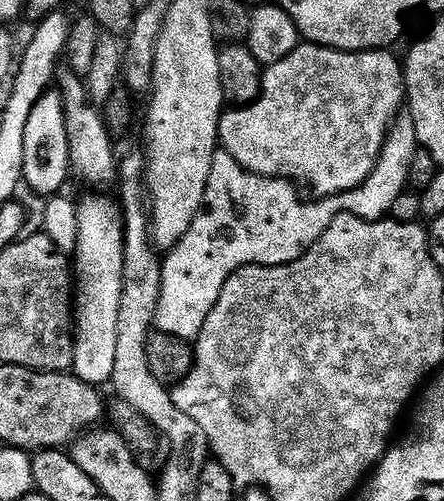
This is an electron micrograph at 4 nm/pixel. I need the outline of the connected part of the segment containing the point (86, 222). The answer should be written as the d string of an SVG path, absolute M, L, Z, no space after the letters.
M93 193L90 199L80 200L79 245L75 252L75 357L72 374L84 383L108 384L115 373L115 349L119 345L119 307L123 301L125 280L125 220L116 202Z

